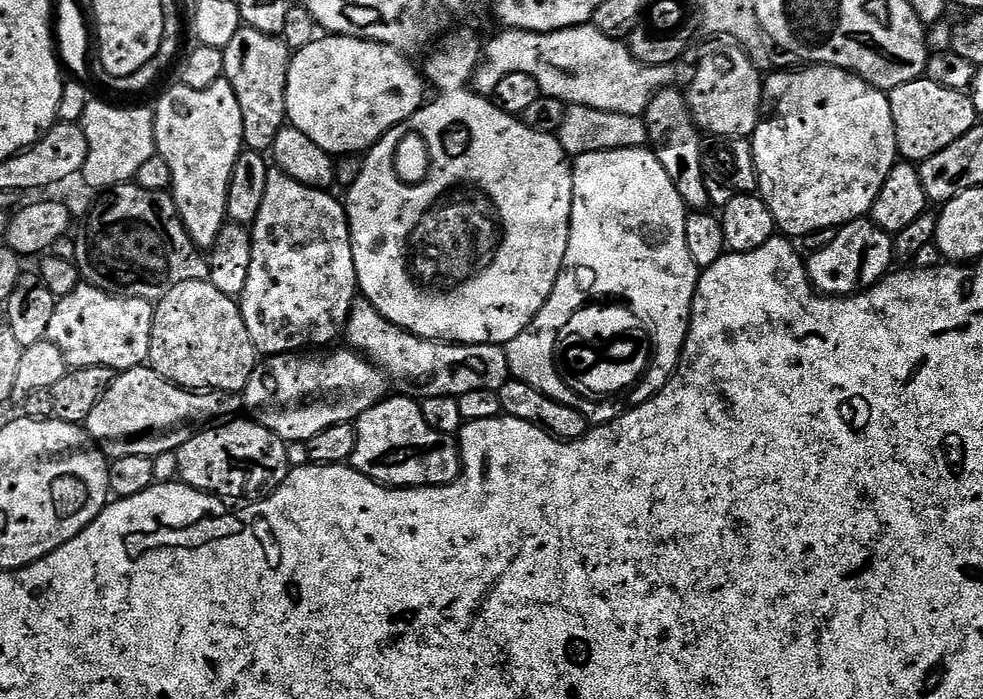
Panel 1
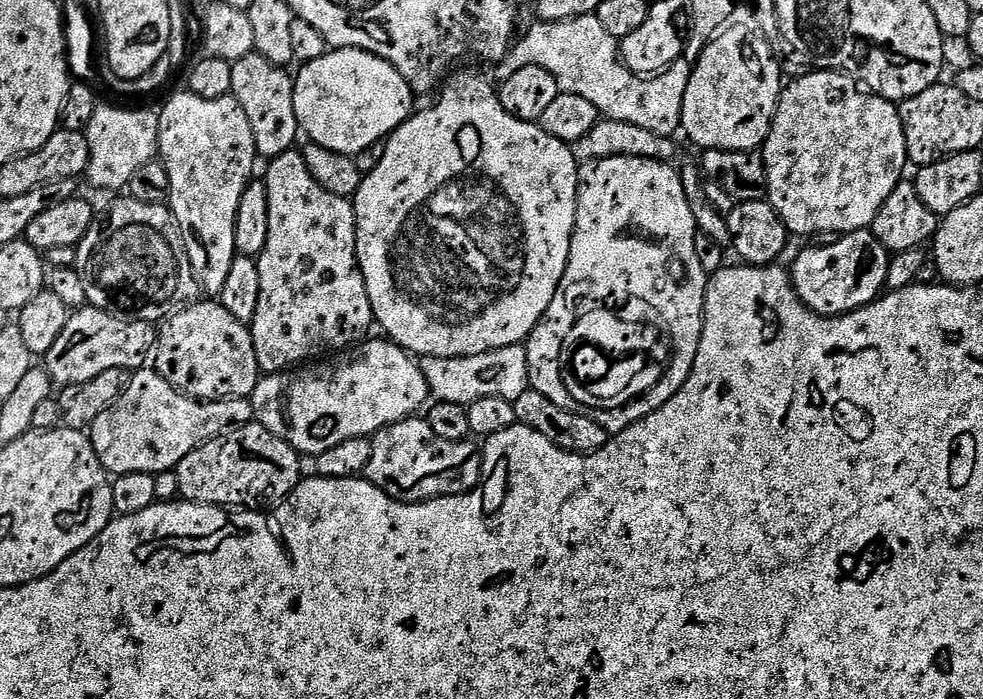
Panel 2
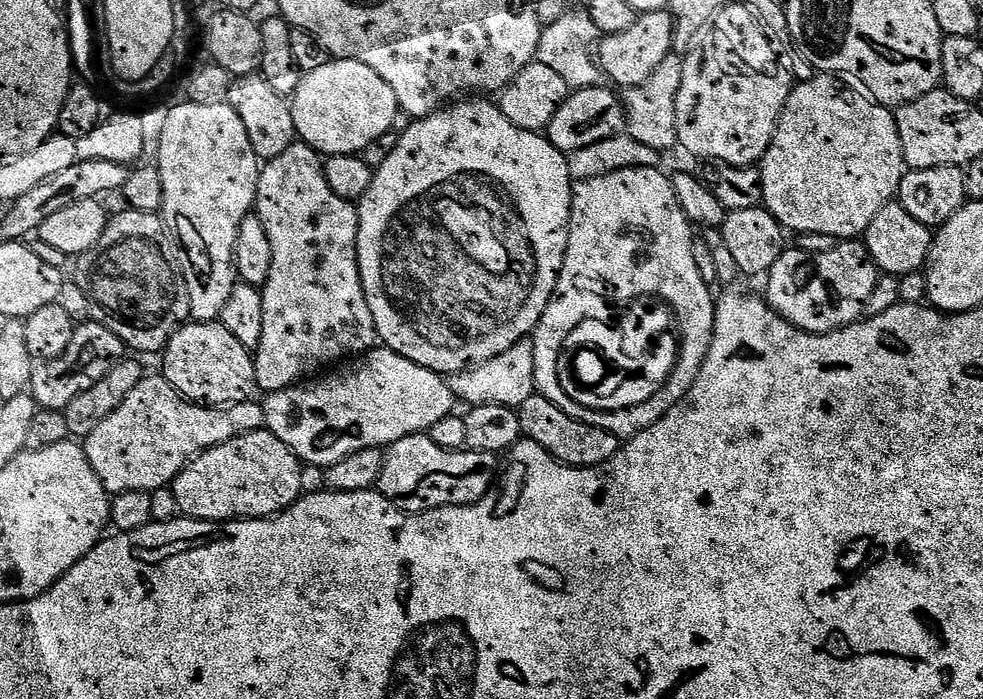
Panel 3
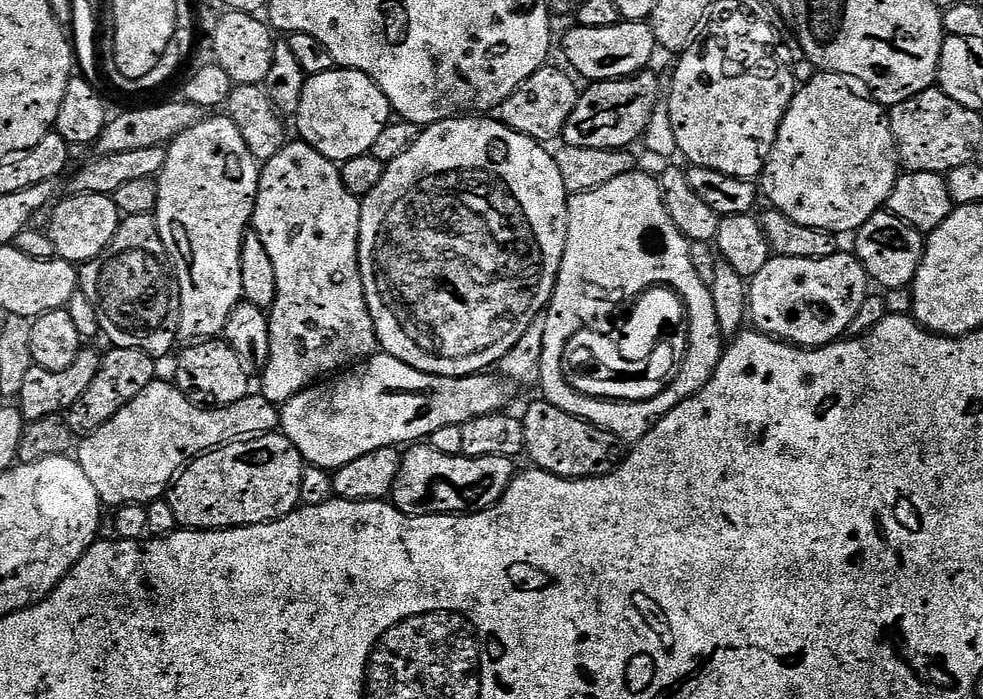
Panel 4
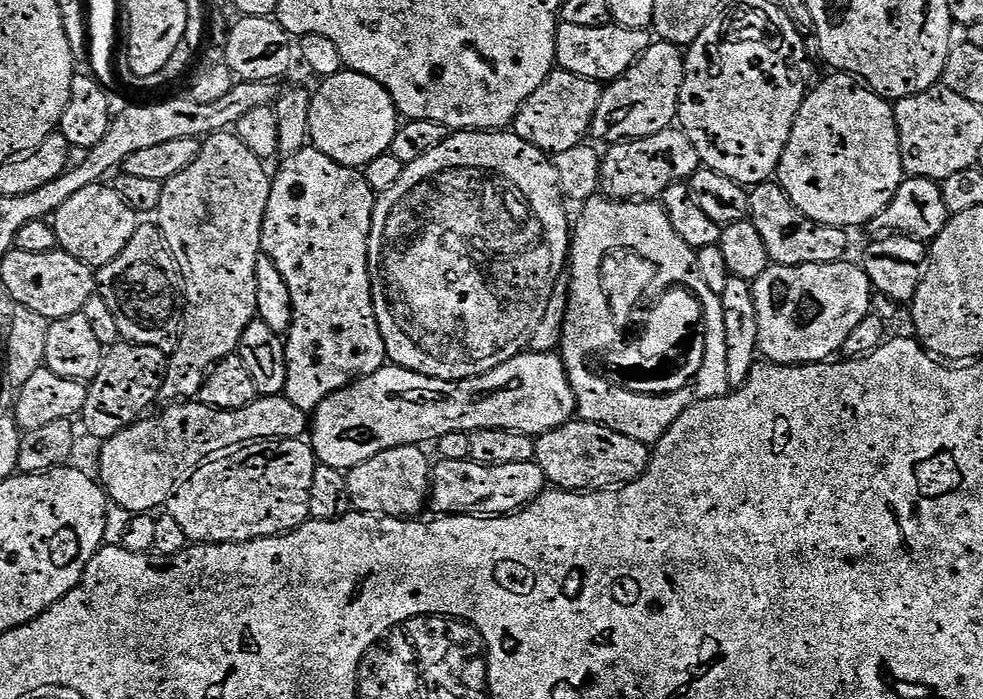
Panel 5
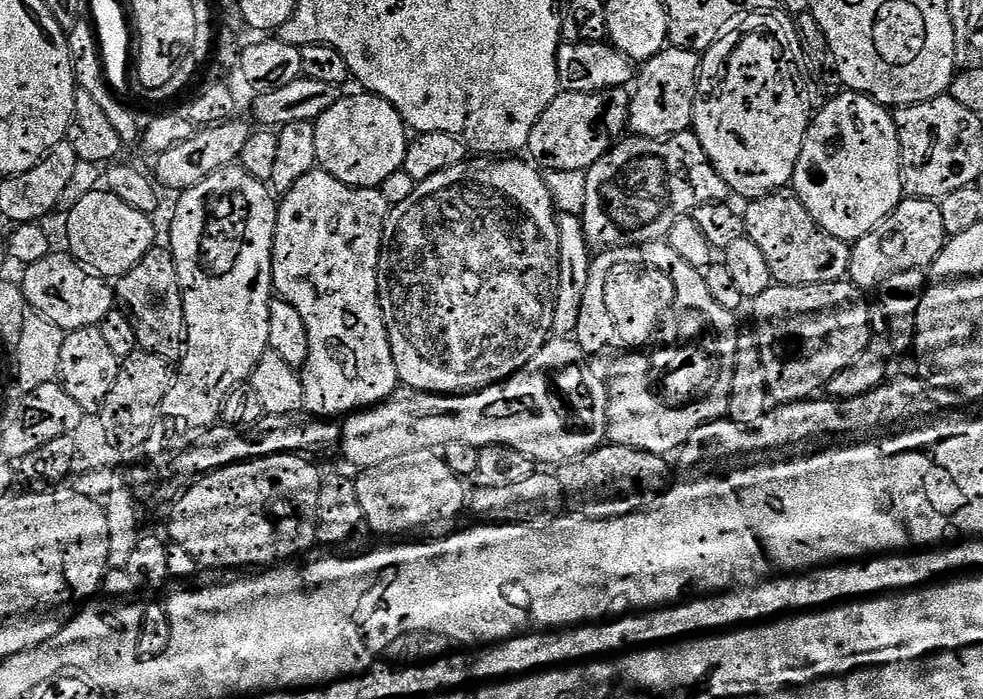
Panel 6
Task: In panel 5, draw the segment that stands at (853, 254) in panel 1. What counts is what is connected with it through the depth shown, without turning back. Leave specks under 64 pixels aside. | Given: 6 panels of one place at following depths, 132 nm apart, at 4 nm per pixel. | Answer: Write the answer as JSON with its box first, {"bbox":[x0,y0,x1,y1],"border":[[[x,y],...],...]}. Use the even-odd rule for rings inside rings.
{"bbox":[752,262,874,366],"border":[[[849,262],[807,264],[801,268],[769,266],[752,284],[754,310],[758,316],[758,352],[775,366],[811,366],[835,357],[854,330],[873,311],[874,289],[863,267]]]}

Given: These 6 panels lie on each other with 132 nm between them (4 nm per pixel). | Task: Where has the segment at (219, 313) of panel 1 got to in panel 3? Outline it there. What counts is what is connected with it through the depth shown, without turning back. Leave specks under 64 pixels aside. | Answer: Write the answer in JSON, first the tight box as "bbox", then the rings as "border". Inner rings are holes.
{"bbox":[162,322,257,406],"border":[[[189,322],[180,328],[169,338],[168,346],[162,353],[164,369],[162,375],[169,380],[176,391],[185,400],[191,400],[193,404],[205,406],[227,406],[230,404],[246,404],[257,395],[256,387],[256,361],[253,353],[242,342],[226,330],[226,326],[219,322]]]}

